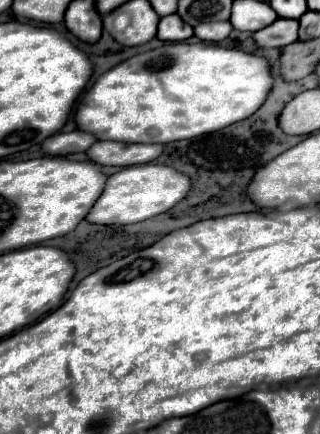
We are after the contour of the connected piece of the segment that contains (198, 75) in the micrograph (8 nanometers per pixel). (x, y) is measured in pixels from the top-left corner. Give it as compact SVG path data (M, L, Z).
M164 43L158 49L134 55L102 73L78 101L74 121L78 131L94 135L98 141L124 143L174 143L220 131L250 117L266 99L272 87L268 61L262 57L226 49L212 43Z

